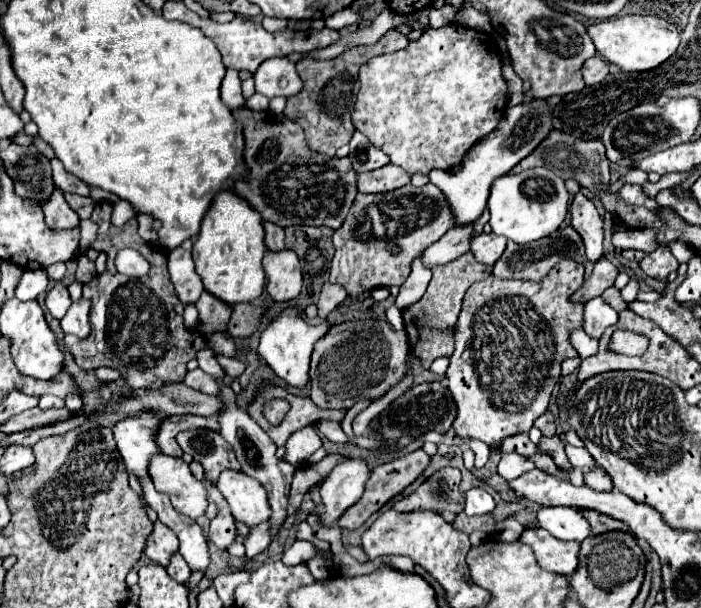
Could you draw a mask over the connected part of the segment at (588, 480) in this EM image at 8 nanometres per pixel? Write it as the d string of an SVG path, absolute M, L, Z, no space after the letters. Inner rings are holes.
M594 470L584 474L584 484L590 486L592 490L612 490L610 476L604 470Z

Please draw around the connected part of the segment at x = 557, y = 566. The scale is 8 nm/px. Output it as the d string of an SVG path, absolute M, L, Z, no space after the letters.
M526 528L520 536L520 542L532 548L536 562L548 572L570 576L576 570L580 550L578 542L558 540L544 528Z

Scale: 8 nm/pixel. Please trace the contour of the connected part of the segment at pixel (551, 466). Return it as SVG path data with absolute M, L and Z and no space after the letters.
M534 454L534 456L532 456L532 460L536 462L536 466L538 466L538 468L542 468L542 470L544 470L544 472L548 472L548 474L556 470L554 460L552 460L550 456L546 456L546 454Z

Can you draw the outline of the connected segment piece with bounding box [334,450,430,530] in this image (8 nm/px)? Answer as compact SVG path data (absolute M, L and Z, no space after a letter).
M414 450L414 452L406 454L406 456L400 456L400 458L394 458L394 460L386 462L386 464L376 466L376 468L372 470L372 476L370 476L370 480L368 480L368 484L366 484L366 492L362 494L362 498L360 498L356 504L352 504L334 524L340 526L340 528L348 528L348 530L360 528L360 526L362 526L378 508L382 508L392 496L396 496L396 494L402 492L408 484L412 484L412 482L420 476L420 472L428 466L428 462L430 462L430 456L428 456L424 450Z

